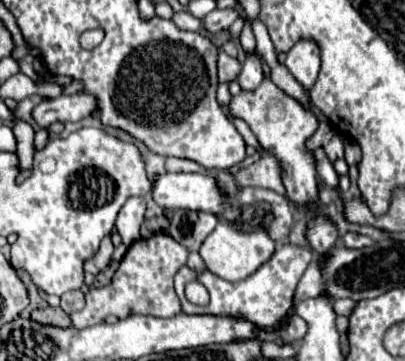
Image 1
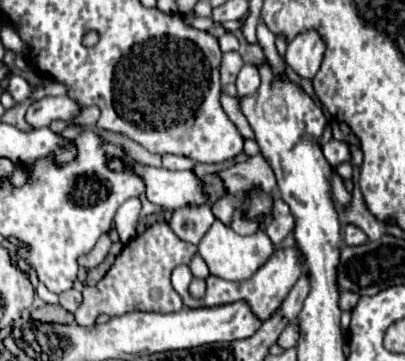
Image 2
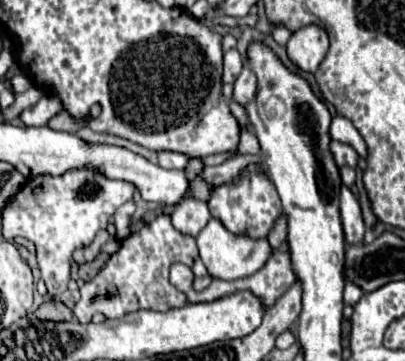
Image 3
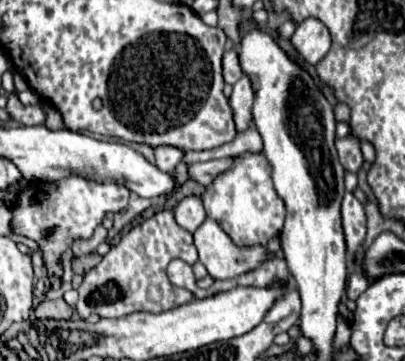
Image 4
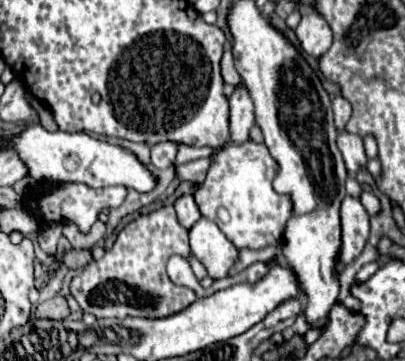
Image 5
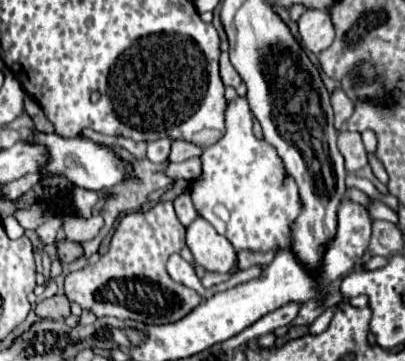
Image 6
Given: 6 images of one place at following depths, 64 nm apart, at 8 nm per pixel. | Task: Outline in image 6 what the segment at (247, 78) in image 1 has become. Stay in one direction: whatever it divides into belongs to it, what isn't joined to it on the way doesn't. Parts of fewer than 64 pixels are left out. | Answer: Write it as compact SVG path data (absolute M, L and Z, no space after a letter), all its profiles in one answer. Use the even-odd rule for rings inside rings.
M236 98L226 108L226 134L212 146L204 148L202 174L190 184L190 196L198 214L208 220L218 234L230 240L234 250L284 250L292 244L292 222L302 212L300 192L292 176L288 176L282 158L276 154L276 148L266 140L258 140L252 132L252 112L246 98Z

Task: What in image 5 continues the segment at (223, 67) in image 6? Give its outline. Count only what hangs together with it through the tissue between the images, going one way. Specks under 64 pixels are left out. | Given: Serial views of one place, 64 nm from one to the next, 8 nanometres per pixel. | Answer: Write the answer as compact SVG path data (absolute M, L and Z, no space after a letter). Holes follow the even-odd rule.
M224 52L224 56L222 56L222 78L224 78L226 84L232 84L232 86L238 86L242 82L240 74L234 68L232 52Z

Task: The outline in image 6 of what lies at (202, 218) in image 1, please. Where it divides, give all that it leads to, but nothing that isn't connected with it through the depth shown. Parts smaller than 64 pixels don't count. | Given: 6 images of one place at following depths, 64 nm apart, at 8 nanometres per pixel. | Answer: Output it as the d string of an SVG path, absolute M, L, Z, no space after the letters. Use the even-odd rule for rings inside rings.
M188 192L180 194L180 196L174 200L174 210L176 210L178 220L180 220L184 226L188 226L188 224L190 224L192 220L196 220L196 216L198 216L198 212L196 212L196 208L194 208Z

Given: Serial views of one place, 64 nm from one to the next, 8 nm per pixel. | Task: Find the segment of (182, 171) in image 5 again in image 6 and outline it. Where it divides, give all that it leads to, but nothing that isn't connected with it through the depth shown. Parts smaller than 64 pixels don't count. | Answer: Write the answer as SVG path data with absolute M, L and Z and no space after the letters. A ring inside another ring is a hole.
M190 158L190 160L184 160L180 164L172 164L168 162L164 166L164 174L172 180L176 178L184 178L184 180L196 180L196 176L200 176L200 160L198 158Z

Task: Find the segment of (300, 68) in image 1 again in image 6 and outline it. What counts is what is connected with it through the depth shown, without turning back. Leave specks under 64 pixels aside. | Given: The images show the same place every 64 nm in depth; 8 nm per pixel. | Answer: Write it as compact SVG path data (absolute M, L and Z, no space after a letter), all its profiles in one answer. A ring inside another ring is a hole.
M308 8L298 20L298 28L304 46L314 54L328 48L334 42L334 26L330 14L324 10Z

